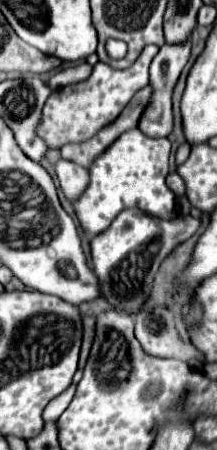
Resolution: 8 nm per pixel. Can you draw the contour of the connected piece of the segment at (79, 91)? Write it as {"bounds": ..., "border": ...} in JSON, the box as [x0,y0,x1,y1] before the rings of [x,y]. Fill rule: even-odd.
{"bounds":[37,44,159,148],"border":[[[153,44],[145,46],[141,56],[135,60],[135,64],[125,70],[115,70],[103,62],[97,62],[93,66],[93,74],[87,80],[55,90],[47,98],[47,104],[43,108],[43,116],[39,122],[39,130],[37,130],[45,138],[47,146],[61,148],[63,144],[69,144],[69,142],[83,142],[91,138],[93,134],[97,134],[101,126],[107,126],[113,118],[117,118],[117,114],[121,114],[121,110],[133,98],[133,94],[147,86],[149,64],[157,52],[159,52],[157,46]]]}

